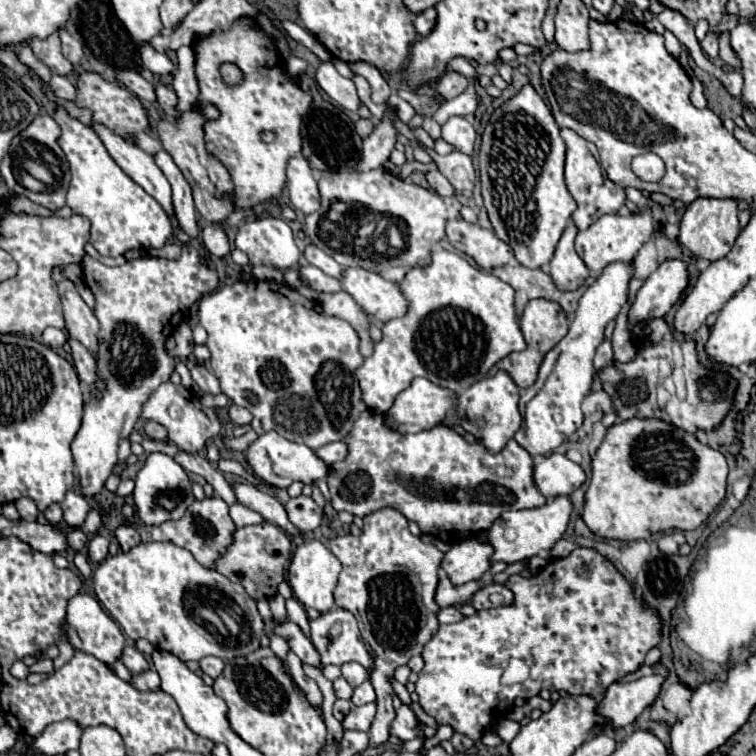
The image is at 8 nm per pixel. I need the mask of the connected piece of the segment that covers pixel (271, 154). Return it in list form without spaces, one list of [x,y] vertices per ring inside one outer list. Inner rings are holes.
[[[243,18],[227,32],[197,40],[195,72],[201,90],[197,104],[203,106],[205,102],[213,102],[221,110],[221,118],[205,124],[205,144],[229,170],[235,184],[233,200],[237,206],[253,208],[267,198],[279,198],[285,186],[287,160],[301,152],[301,116],[309,110],[311,96],[285,78],[283,56],[279,56],[273,42],[261,30],[249,28]],[[223,64],[235,64],[243,72],[243,80],[229,86],[219,74],[219,66]],[[259,130],[271,130],[275,140],[269,144],[261,142]]]

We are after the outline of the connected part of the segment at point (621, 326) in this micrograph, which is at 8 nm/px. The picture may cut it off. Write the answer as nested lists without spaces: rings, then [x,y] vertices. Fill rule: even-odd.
[[[625,304],[621,308],[621,312],[617,314],[617,318],[615,318],[617,326],[615,326],[615,332],[613,332],[613,352],[615,352],[615,360],[621,360],[621,362],[623,360],[627,362],[635,354],[635,344],[631,340],[629,330],[627,330],[627,312],[629,312],[629,304]]]

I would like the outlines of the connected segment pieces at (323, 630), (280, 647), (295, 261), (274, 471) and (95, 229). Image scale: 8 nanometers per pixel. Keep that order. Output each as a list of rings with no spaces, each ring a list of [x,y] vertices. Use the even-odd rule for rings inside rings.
[[[335,606],[317,620],[311,620],[311,640],[323,664],[359,662],[365,670],[373,668],[373,656],[365,648],[357,620],[345,608]]]
[[[273,634],[271,636],[271,650],[285,662],[285,650],[289,650],[289,646],[287,646],[287,640],[285,638],[281,638],[279,634]]]
[[[273,216],[243,222],[237,230],[235,246],[249,256],[251,264],[275,266],[279,270],[297,268],[301,258],[289,224]]]
[[[273,430],[263,434],[263,436],[259,436],[249,446],[249,450],[245,452],[245,458],[247,458],[247,462],[251,464],[251,468],[255,470],[255,474],[261,480],[265,480],[265,482],[269,482],[273,486],[279,486],[279,488],[287,488],[297,480],[303,482],[303,484],[313,484],[315,480],[327,478],[327,472],[329,472],[329,466],[315,454],[313,448],[309,448],[305,444],[291,442],[291,440],[279,436]]]
[[[55,106],[55,122],[61,126],[57,144],[65,152],[71,166],[71,184],[67,190],[67,206],[73,214],[81,214],[91,222],[91,244],[103,256],[121,256],[127,250],[161,248],[171,236],[169,216],[137,182],[133,182],[111,158],[97,132],[69,116],[63,106]]]

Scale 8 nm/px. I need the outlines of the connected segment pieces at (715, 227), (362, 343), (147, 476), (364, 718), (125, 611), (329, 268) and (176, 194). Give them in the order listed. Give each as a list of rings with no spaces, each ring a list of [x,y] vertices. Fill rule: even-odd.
[[[697,198],[689,204],[689,208],[683,214],[679,242],[691,252],[695,252],[699,258],[707,258],[715,262],[733,248],[733,242],[737,240],[739,232],[741,232],[741,226],[739,226],[739,210],[737,210],[735,198],[723,198],[723,200]]]
[[[339,290],[335,294],[325,294],[319,296],[317,302],[321,304],[321,308],[329,314],[329,316],[339,316],[343,320],[347,320],[353,330],[359,334],[359,352],[367,358],[369,354],[373,354],[373,340],[369,336],[369,316],[367,312],[351,298],[351,294],[347,294],[345,290]]]
[[[151,452],[145,458],[145,464],[141,466],[141,470],[135,478],[133,498],[135,498],[135,510],[137,510],[139,520],[149,526],[153,526],[153,524],[157,526],[167,520],[179,520],[187,512],[187,508],[195,502],[193,492],[191,492],[191,480],[189,480],[187,472],[171,456],[167,456],[163,452]],[[165,492],[171,492],[175,498],[173,500],[165,498]]]
[[[375,702],[351,708],[347,718],[343,720],[343,728],[345,730],[363,730],[363,732],[369,732],[369,726],[371,726],[371,722],[375,718],[375,710],[377,710]]]
[[[149,542],[139,544],[127,554],[117,554],[105,558],[95,570],[95,594],[111,614],[111,618],[121,624],[123,632],[131,638],[145,638],[155,648],[167,650],[175,654],[179,660],[201,660],[205,656],[217,658],[235,658],[247,656],[249,652],[259,648],[259,640],[263,636],[263,618],[257,610],[257,604],[241,584],[231,582],[223,574],[215,570],[205,570],[185,548],[173,546],[171,542]],[[195,588],[213,588],[229,598],[233,598],[233,620],[239,624],[237,638],[231,638],[229,644],[219,644],[217,640],[209,640],[209,634],[199,634],[195,638],[195,624],[191,616],[187,616],[183,608],[183,596],[187,590]]]
[[[309,244],[307,246],[307,250],[305,250],[305,258],[307,258],[307,262],[309,264],[313,264],[313,266],[317,266],[319,270],[323,270],[327,276],[331,276],[331,278],[341,278],[341,274],[343,274],[343,266],[341,264],[337,264],[329,254],[325,254],[323,250],[319,250],[317,246],[313,246],[313,244]]]
[[[161,150],[155,154],[155,164],[161,168],[165,178],[169,180],[173,188],[173,204],[175,204],[175,216],[179,218],[179,224],[183,232],[187,232],[191,238],[197,238],[197,222],[195,222],[195,206],[193,206],[193,194],[191,186],[183,178],[181,170],[175,166],[173,158]]]

